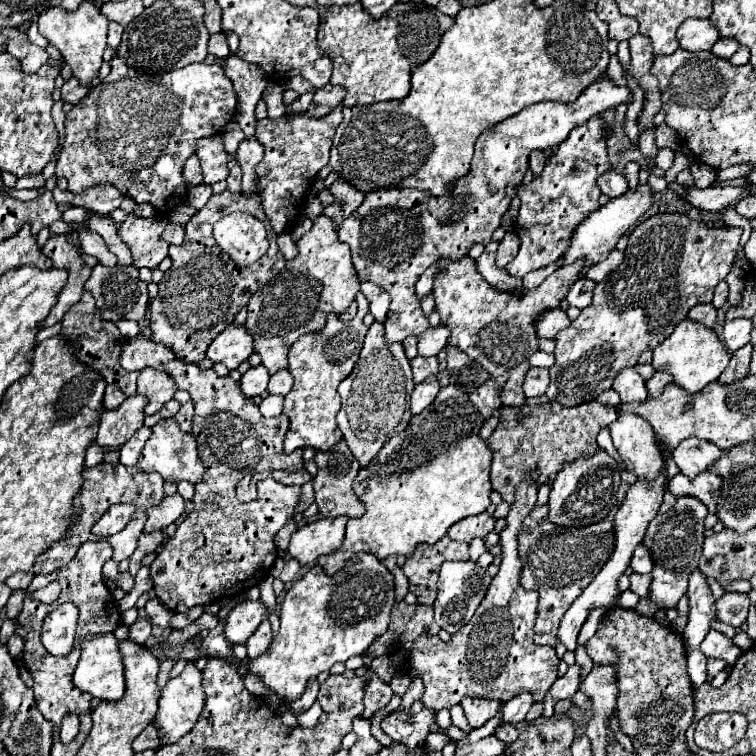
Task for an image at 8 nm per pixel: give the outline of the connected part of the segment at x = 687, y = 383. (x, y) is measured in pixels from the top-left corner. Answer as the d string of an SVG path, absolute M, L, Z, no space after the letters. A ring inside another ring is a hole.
M682 320L676 330L658 344L658 348L654 350L654 360L652 366L654 370L664 370L668 374L674 376L674 384L678 384L680 388L684 388L686 392L700 392L706 384L714 382L728 366L730 362L730 354L724 348L724 344L718 340L718 336L714 334L714 330L704 328L698 322L692 320Z

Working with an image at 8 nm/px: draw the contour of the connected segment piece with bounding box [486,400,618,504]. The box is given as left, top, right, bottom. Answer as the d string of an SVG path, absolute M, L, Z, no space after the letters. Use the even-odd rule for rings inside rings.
M598 400L584 402L574 408L566 408L556 402L546 404L524 404L520 406L502 406L500 422L492 436L486 440L492 450L492 468L490 482L492 488L502 494L502 498L512 504L514 490L518 484L532 472L536 472L536 486L552 484L556 474L578 458L590 458L600 450L596 436L600 430L608 428L618 418L616 408L600 404Z

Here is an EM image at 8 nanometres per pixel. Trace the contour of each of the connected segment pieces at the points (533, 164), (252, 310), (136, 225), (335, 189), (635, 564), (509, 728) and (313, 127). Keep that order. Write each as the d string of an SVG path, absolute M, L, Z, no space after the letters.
M534 150L530 154L530 170L532 170L532 174L540 174L542 168L544 168L544 164L546 164L544 152L542 150Z
M320 214L298 242L296 258L286 262L286 268L268 284L258 288L248 302L248 318L244 328L254 338L254 352L260 354L262 366L276 374L288 366L288 348L304 334L324 328L330 312L342 314L360 292L360 280L350 260L350 248L338 242L332 220Z
M128 214L118 226L118 236L130 248L136 268L156 268L168 256L168 244L160 238L164 232L164 218L140 218Z
M336 180L328 190L336 198L336 202L342 206L342 216L344 218L348 218L364 200L364 194L356 188L352 188L350 184L346 184L344 180Z
M640 544L640 546L634 550L630 568L632 568L634 572L638 572L638 574L646 574L646 572L652 570L652 558L650 558L650 552L646 550L644 544Z
M502 722L502 724L498 724L498 728L494 730L494 734L496 734L498 740L510 744L510 742L516 740L516 736L518 736L518 726L514 726L514 724L504 724L504 722Z
M342 104L336 106L328 116L314 118L308 112L300 116L282 116L280 120L262 120L256 126L256 138L264 146L264 158L256 166L258 184L262 188L262 206L274 228L290 228L292 220L298 216L298 208L304 204L304 194L316 180L322 166L328 164L328 152L332 146L332 136L342 120Z

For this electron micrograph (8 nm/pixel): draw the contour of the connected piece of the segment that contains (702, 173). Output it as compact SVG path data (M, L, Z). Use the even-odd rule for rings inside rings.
M702 162L692 164L692 166L690 166L690 172L692 172L694 184L696 184L698 188L708 188L708 186L716 180L716 170L714 170L714 168L708 168L708 166L702 164Z

